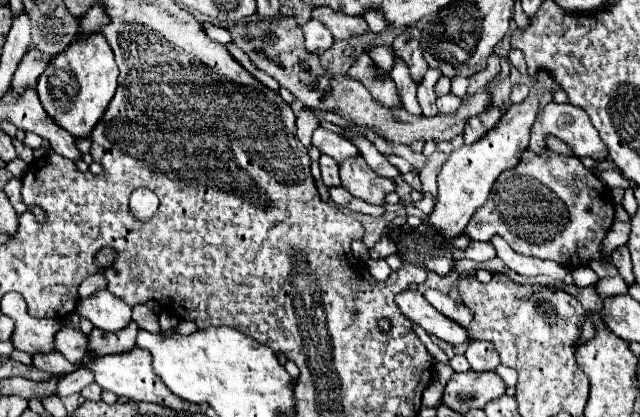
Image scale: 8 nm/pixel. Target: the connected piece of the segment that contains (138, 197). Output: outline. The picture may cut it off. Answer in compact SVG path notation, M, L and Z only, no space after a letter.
M139 188L131 194L131 202L129 202L129 210L137 220L149 220L151 218L151 210L157 212L159 200L157 196L147 190L147 188Z

